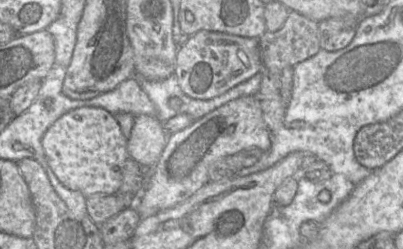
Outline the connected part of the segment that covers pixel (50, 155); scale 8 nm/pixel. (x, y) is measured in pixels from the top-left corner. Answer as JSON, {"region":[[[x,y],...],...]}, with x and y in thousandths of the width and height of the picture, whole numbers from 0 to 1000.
{"region":[[[213,426],[161,454],[119,514],[102,578],[119,663],[164,755],[194,767],[213,795],[236,783],[283,783],[298,759],[305,675],[323,631],[315,606],[315,554],[305,542],[285,466],[258,434]]]}

